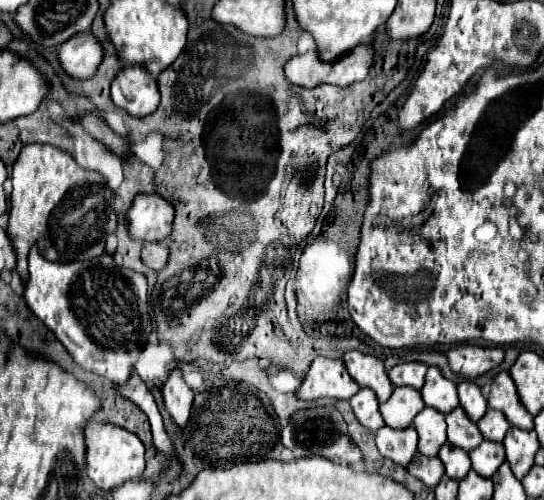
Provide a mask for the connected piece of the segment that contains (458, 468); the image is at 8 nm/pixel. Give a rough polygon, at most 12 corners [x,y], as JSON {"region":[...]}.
{"region":[[447,443],[439,451],[445,473],[457,481],[471,469],[469,453]]}

